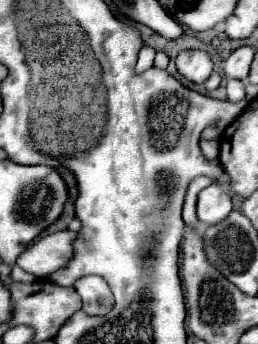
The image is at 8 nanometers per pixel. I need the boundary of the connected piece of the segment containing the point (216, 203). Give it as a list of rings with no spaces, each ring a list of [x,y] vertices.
[[[209,186],[199,192],[197,202],[197,218],[205,226],[213,226],[221,220],[225,220],[233,210],[231,196],[223,192],[221,186]]]

